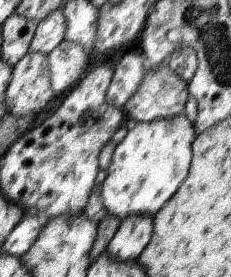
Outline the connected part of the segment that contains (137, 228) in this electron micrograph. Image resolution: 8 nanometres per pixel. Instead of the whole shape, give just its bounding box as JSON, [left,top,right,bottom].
[107,215,154,261]

